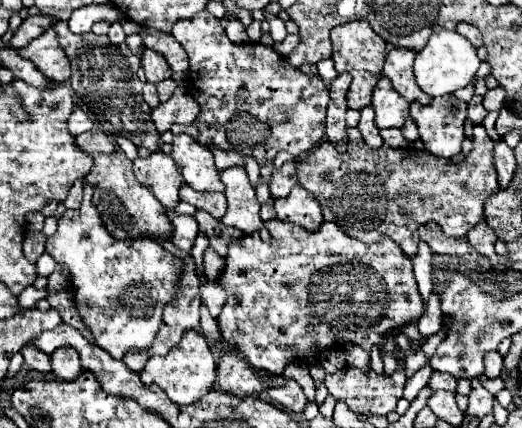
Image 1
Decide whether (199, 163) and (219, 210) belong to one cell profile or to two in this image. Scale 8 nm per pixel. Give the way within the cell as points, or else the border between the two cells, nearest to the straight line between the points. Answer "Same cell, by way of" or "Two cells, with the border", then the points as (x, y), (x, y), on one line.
Two cells, with the border (185, 183), (188, 186), (190, 186), (190, 188), (193, 188), (194, 190), (199, 190), (200, 192), (216, 191), (224, 193)

